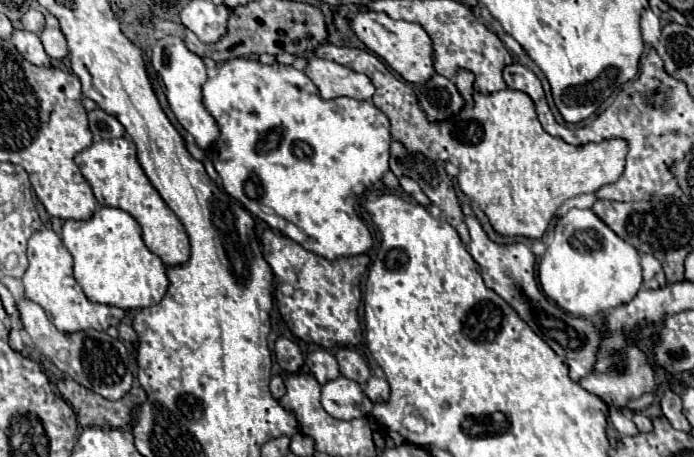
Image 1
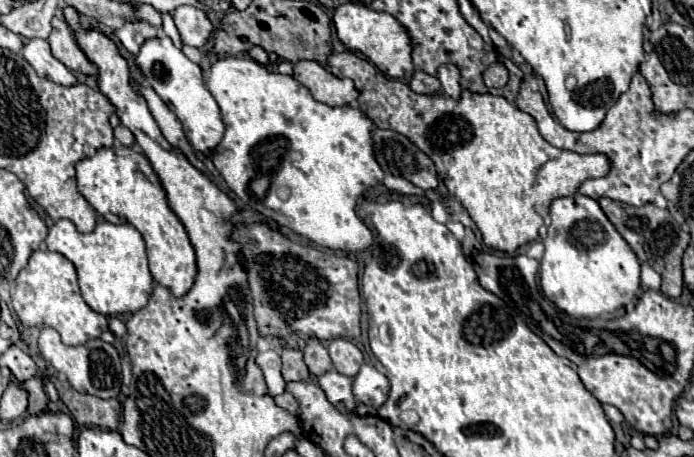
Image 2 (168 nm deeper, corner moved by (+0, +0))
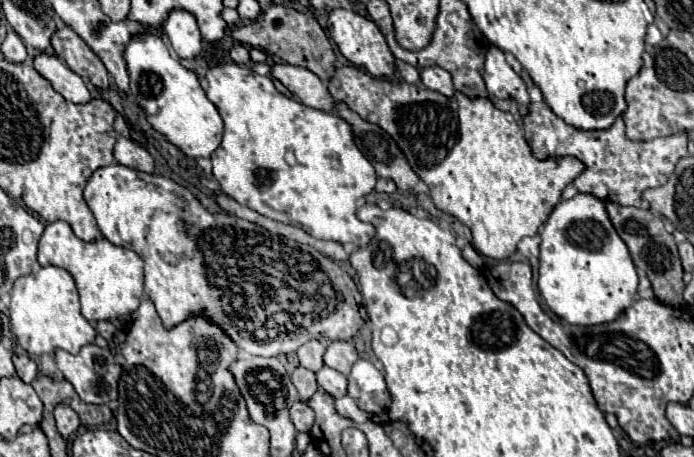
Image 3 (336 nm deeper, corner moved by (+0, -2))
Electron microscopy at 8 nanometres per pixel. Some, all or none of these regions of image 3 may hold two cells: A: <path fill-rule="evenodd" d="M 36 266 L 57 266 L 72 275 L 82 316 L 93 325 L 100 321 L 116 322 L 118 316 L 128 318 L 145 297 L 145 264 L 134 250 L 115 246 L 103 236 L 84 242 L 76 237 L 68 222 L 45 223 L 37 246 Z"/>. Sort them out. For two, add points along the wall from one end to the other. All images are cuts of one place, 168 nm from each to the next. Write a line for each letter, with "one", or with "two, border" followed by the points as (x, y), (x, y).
A: one

